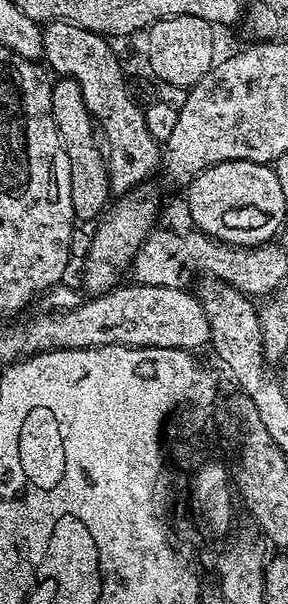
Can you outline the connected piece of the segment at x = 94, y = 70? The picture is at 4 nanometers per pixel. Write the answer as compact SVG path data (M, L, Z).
M51 19L45 24L42 27L42 40L45 66L51 72L54 70L55 76L76 81L76 85L80 85L80 93L84 93L84 103L88 105L100 132L102 158L106 161L111 192L130 192L152 180L154 170L157 172L162 163L163 148L159 140L148 133L143 108L130 100L118 55L110 48L111 40L105 35L97 35L80 25L69 23L67 19Z

